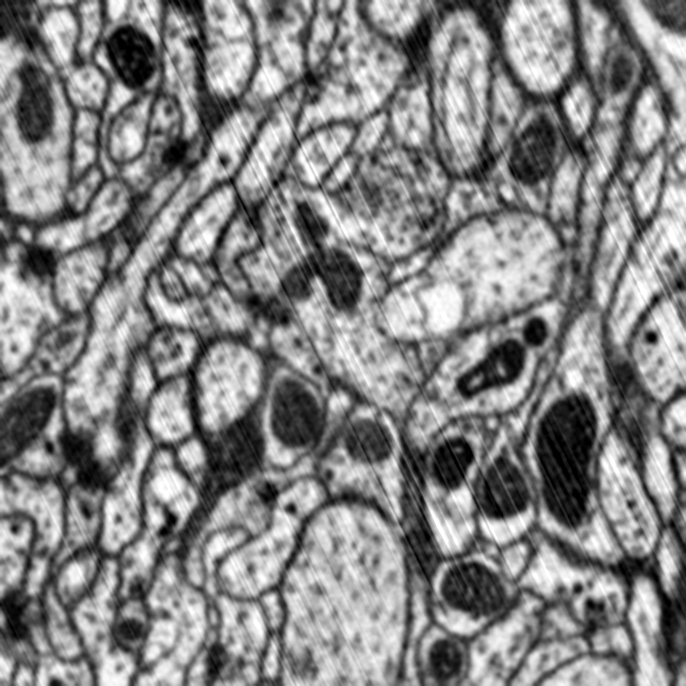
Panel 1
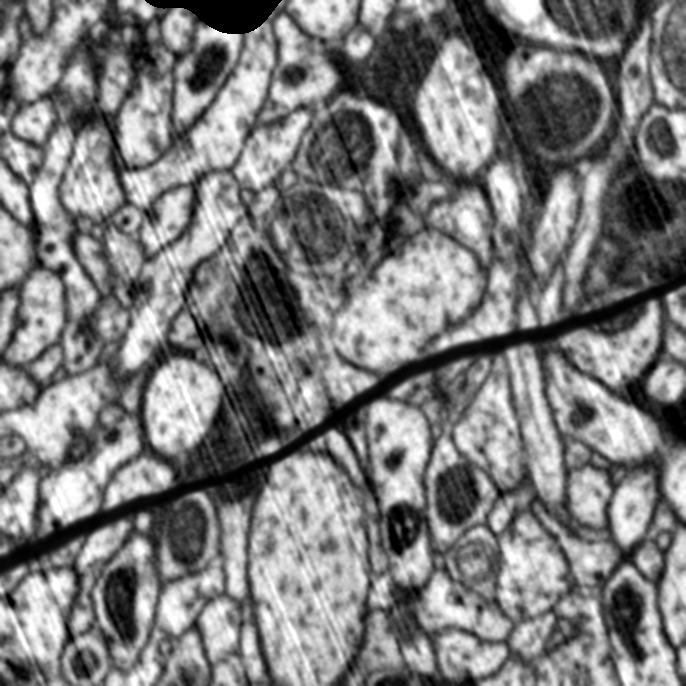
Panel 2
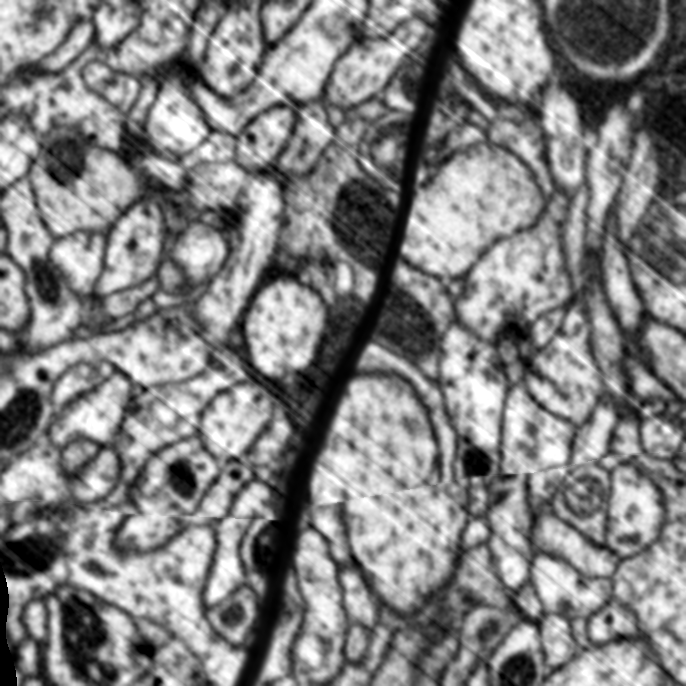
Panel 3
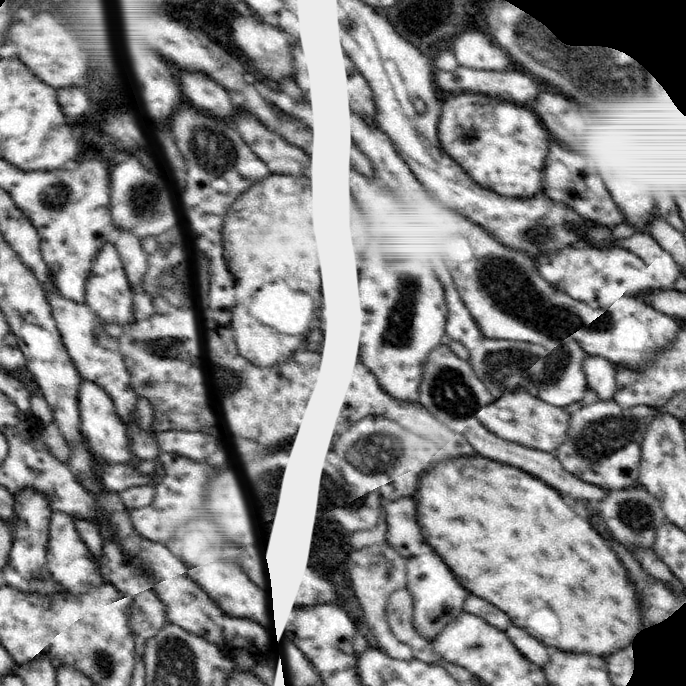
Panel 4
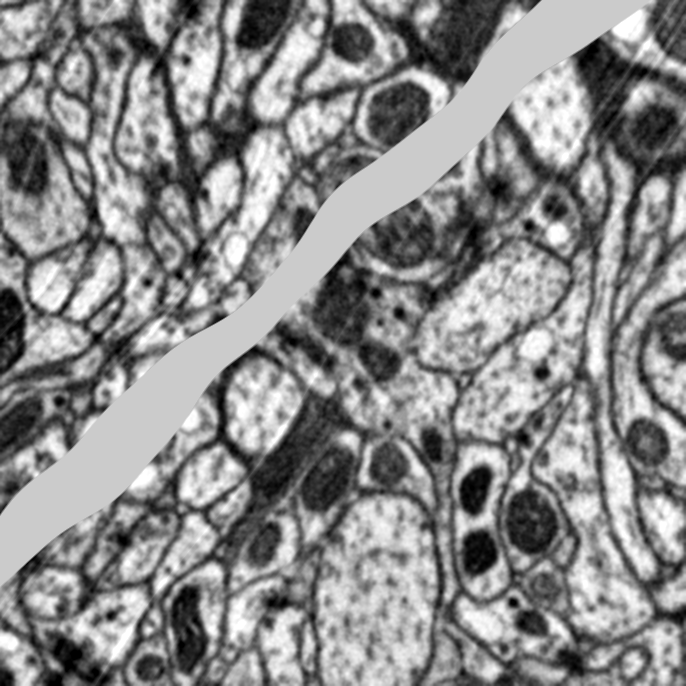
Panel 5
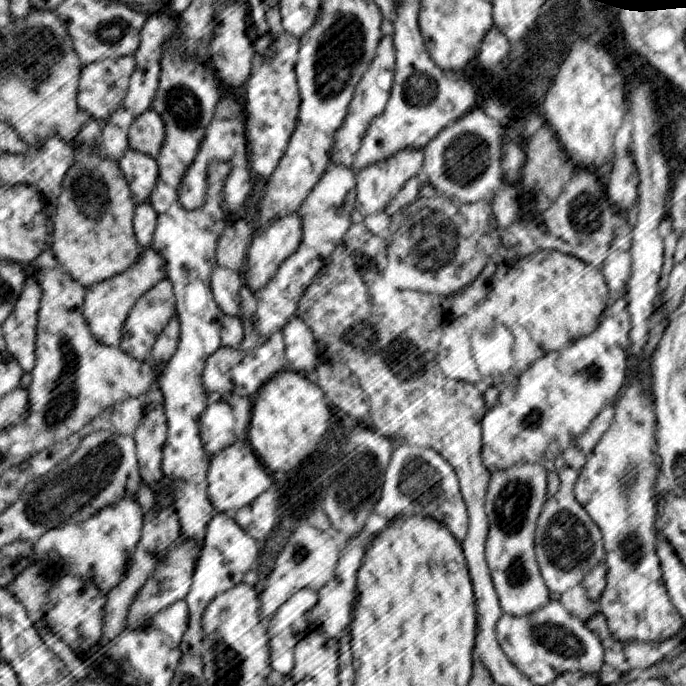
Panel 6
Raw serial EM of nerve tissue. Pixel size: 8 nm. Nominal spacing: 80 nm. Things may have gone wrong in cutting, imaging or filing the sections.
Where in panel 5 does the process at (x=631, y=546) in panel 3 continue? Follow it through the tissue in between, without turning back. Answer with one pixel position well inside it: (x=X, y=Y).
(x=607, y=602)

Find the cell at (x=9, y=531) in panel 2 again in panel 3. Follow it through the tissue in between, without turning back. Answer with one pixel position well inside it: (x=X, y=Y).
(x=96, y=415)

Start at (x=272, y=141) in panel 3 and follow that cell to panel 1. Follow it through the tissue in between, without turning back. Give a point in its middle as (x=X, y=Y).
(x=201, y=232)

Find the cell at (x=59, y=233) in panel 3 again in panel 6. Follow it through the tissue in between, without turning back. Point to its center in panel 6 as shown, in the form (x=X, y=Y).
(x=93, y=236)

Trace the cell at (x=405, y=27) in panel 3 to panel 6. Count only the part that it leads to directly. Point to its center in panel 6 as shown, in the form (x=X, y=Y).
(x=377, y=187)

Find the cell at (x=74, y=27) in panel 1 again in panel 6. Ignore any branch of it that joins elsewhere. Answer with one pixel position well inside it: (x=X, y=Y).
(x=104, y=84)

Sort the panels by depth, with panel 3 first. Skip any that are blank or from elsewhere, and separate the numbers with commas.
3, 2, 5, 6, 4, 1

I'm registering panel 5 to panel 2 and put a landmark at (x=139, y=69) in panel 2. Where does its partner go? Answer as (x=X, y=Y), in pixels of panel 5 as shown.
(x=187, y=23)

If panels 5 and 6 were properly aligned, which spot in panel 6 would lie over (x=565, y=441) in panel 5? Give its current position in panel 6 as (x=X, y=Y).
(x=605, y=468)

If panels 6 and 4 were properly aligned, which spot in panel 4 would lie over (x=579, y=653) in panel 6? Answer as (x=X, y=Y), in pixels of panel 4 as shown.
(x=640, y=425)

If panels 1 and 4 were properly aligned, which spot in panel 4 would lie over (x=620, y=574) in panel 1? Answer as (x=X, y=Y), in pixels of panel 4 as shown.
(x=679, y=313)

